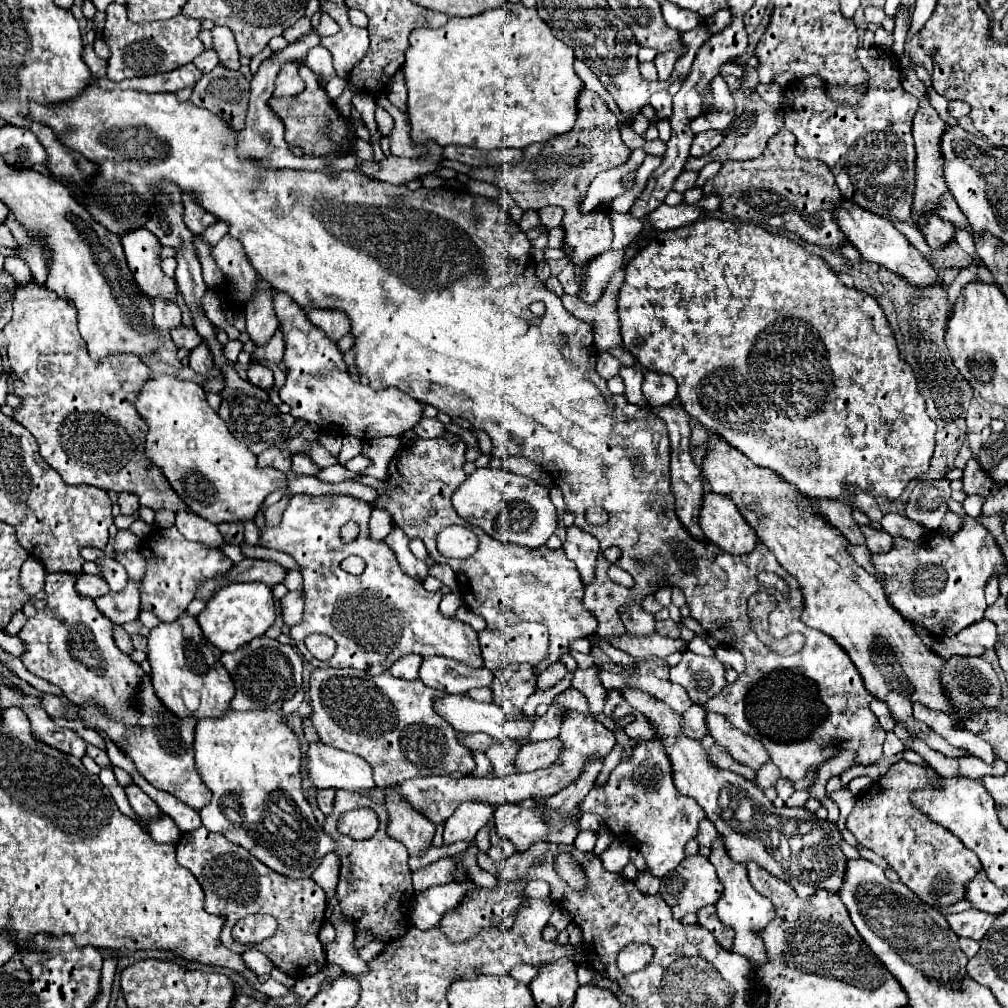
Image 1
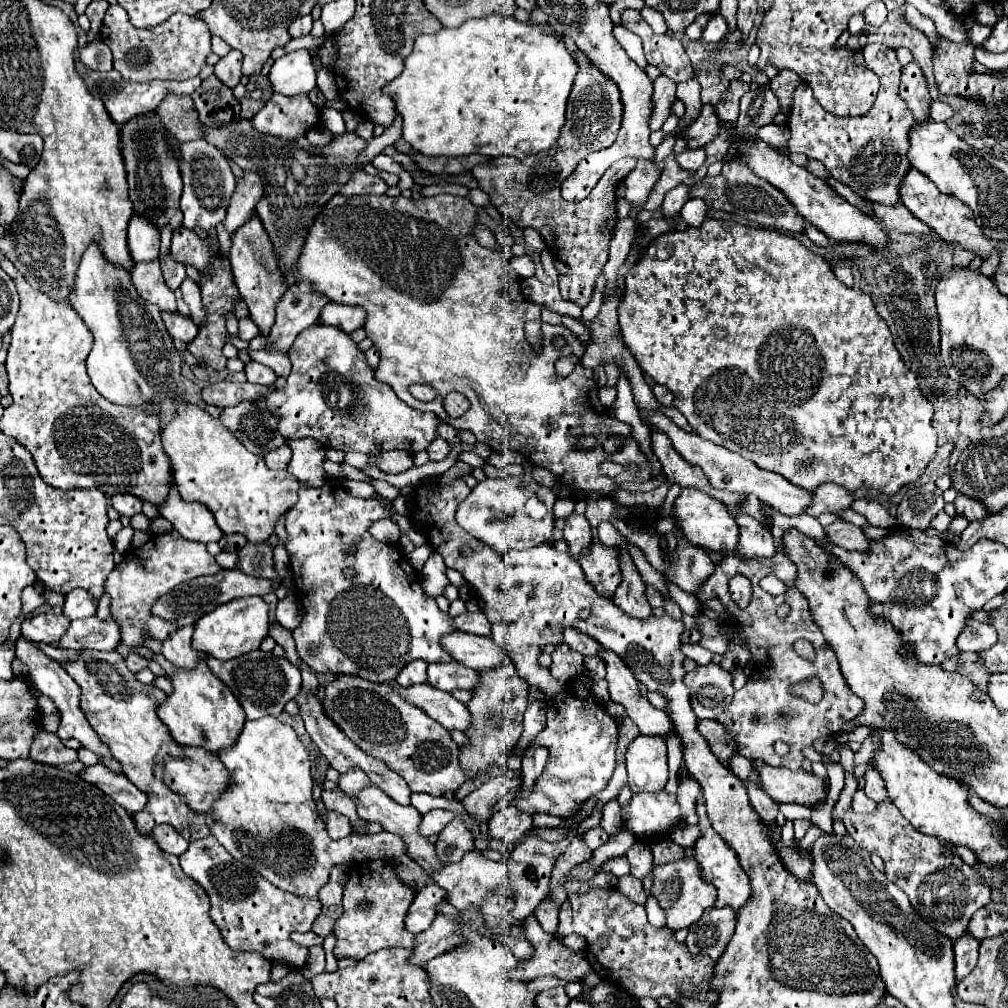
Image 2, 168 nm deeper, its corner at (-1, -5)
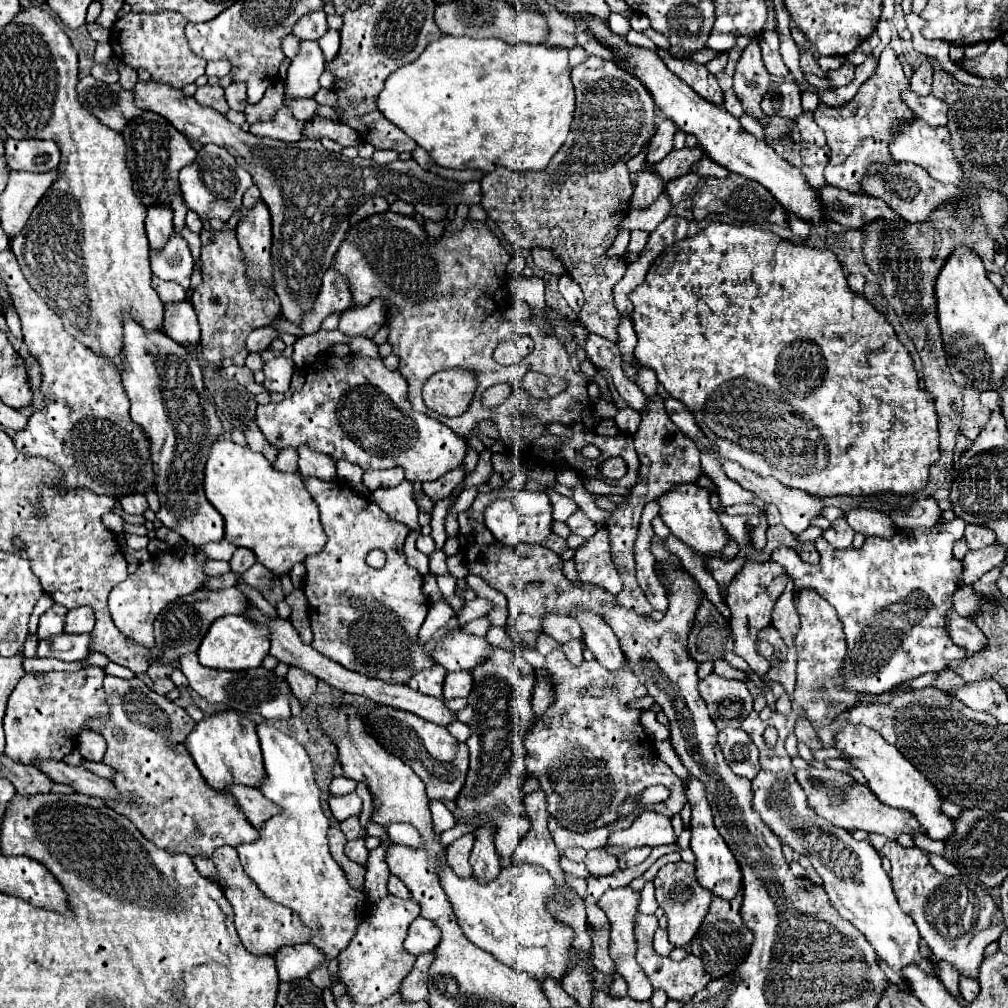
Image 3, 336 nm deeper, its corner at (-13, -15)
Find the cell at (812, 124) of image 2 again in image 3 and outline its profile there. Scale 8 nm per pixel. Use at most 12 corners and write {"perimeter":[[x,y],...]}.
{"perimeter":[[892,47],[842,107],[824,103],[828,185],[860,193],[872,163],[894,163],[888,143],[916,119]]}

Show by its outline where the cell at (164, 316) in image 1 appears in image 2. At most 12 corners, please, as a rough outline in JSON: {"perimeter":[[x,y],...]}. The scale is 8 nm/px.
{"perimeter":[[158,261],[136,263],[132,283],[146,301],[176,313]]}

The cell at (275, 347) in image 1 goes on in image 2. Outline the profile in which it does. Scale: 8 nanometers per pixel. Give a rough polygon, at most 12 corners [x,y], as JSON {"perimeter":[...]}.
{"perimeter":[[290,285],[276,307],[266,351],[286,353],[318,321],[328,299]]}

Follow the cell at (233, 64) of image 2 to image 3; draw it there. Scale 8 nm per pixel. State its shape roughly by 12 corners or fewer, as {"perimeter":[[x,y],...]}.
{"perimeter":[[244,83],[226,87],[230,109],[244,113],[248,105]]}

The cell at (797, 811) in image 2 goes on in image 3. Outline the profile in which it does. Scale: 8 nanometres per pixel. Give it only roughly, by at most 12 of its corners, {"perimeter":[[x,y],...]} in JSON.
{"perimeter":[[884,835],[902,911],[960,975],[978,979],[1004,931],[980,883],[946,877],[926,851]]}

